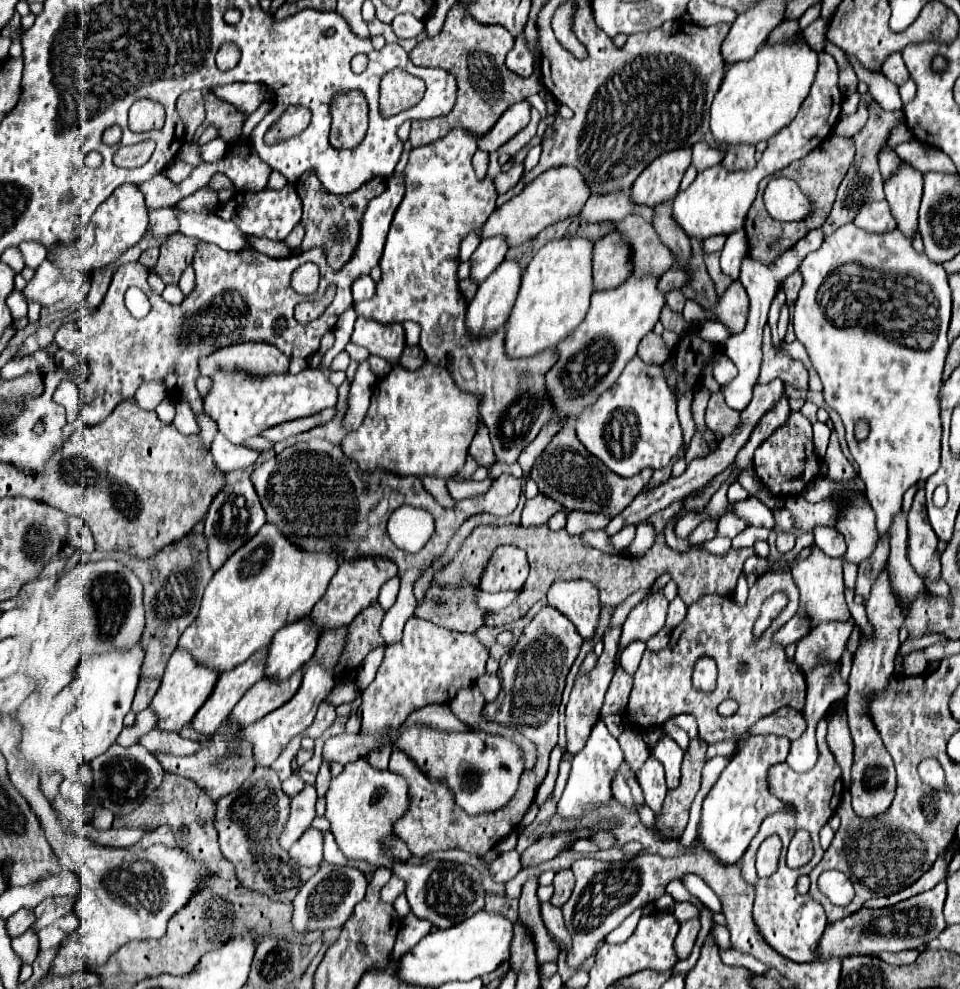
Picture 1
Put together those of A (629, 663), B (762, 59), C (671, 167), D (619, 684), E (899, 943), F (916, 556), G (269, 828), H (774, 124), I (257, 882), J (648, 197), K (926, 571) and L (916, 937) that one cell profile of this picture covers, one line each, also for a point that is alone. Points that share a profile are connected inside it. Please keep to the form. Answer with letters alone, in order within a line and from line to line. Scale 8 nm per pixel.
A
B H
C J
D
E L
F K
G I

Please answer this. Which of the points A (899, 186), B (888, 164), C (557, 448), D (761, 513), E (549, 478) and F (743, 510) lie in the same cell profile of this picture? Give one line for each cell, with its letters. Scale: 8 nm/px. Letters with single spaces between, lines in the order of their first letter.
A
B
C E
D F

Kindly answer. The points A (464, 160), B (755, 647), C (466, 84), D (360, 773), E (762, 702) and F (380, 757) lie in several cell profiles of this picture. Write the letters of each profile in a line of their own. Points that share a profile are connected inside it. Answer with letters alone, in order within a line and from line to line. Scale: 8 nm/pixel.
A
B E
C
D
F

